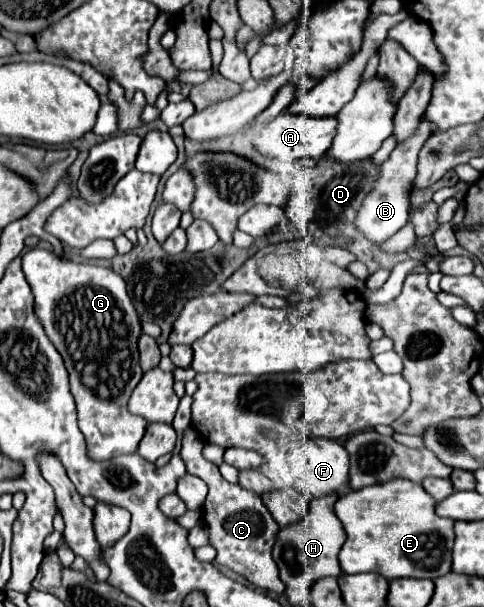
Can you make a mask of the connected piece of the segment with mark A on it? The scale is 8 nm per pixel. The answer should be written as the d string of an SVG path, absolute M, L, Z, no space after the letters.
M280 113L274 121L270 121L266 127L262 127L254 137L254 147L270 157L276 157L280 161L288 159L302 159L302 157L314 157L320 159L328 147L332 145L336 137L336 117L308 117L308 115L294 115L294 113Z

